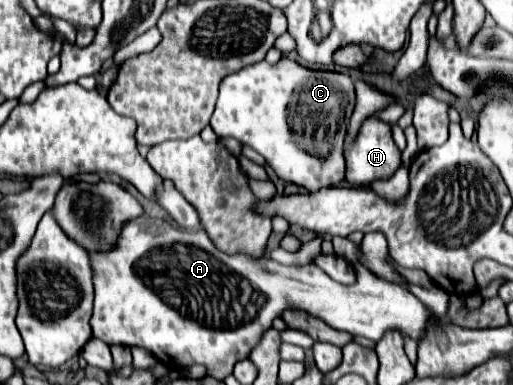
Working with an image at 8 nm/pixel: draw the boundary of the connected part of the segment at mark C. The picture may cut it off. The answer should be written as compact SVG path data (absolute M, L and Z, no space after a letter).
M281 58L277 64L261 60L249 68L241 68L241 72L225 76L219 86L219 98L211 116L211 128L219 138L231 136L241 144L257 150L281 180L303 186L307 192L315 192L317 188L343 182L345 166L341 166L341 150L347 120L353 114L353 108L355 86L349 74L311 70L289 58Z

